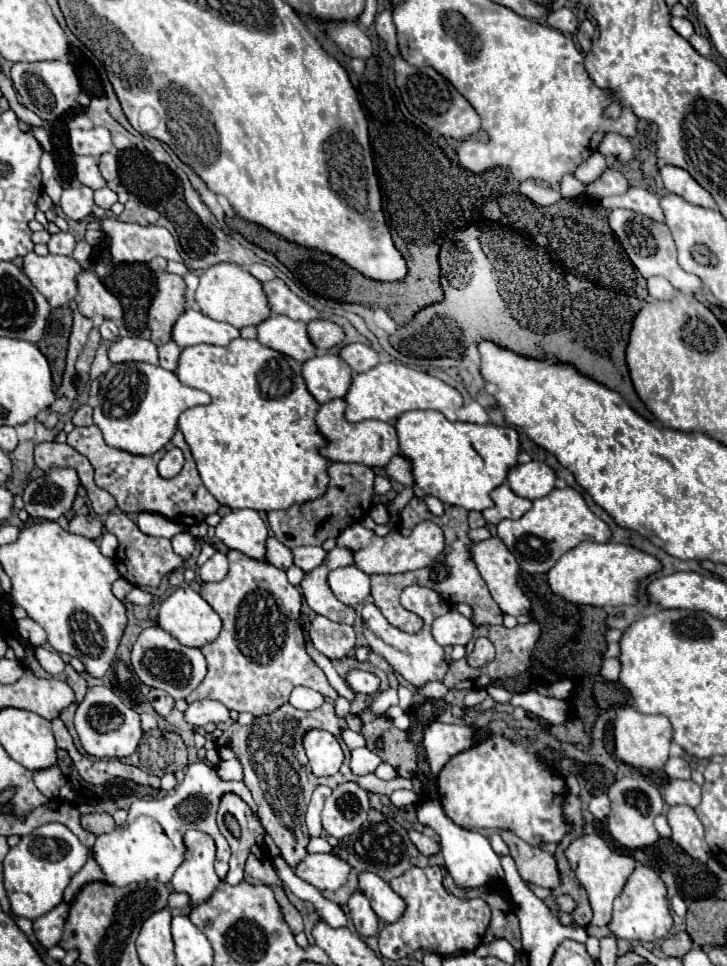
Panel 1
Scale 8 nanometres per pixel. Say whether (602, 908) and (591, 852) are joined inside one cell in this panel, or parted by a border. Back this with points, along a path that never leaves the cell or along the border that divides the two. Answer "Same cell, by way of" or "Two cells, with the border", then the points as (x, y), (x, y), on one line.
Same cell, by way of (598, 880)

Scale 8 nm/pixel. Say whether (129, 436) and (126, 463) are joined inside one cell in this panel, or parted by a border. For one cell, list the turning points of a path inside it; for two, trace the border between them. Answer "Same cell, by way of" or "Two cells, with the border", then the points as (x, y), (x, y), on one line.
Two cells, with the border (94, 425), (101, 429), (105, 442), (109, 446), (127, 451), (135, 456), (156, 454), (167, 446), (178, 429)

